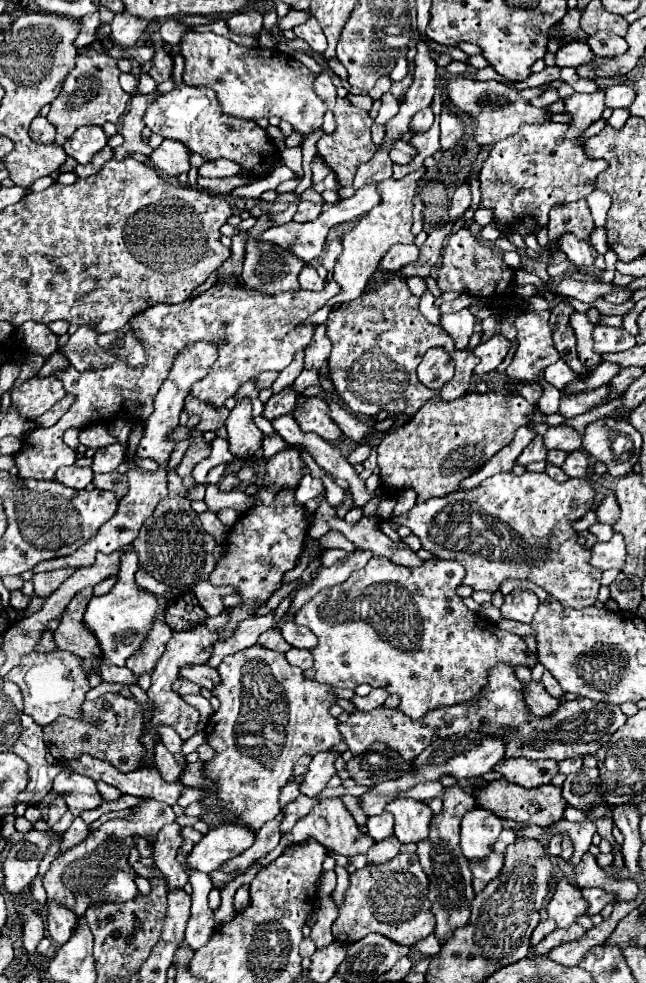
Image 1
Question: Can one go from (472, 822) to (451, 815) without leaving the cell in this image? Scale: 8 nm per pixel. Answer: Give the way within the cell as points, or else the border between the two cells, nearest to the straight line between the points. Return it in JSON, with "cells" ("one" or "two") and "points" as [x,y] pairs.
{"cells":"two","points":[[471,862],[462,854],[462,849],[459,845],[461,821],[464,814],[475,810],[477,807]]}

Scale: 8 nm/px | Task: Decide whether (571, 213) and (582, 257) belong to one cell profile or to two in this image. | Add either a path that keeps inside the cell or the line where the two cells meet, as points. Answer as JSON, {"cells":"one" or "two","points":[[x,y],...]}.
{"cells":"two","points":[[562,252],[560,240],[563,239],[565,235],[574,235],[577,236],[577,239],[589,241]]}

